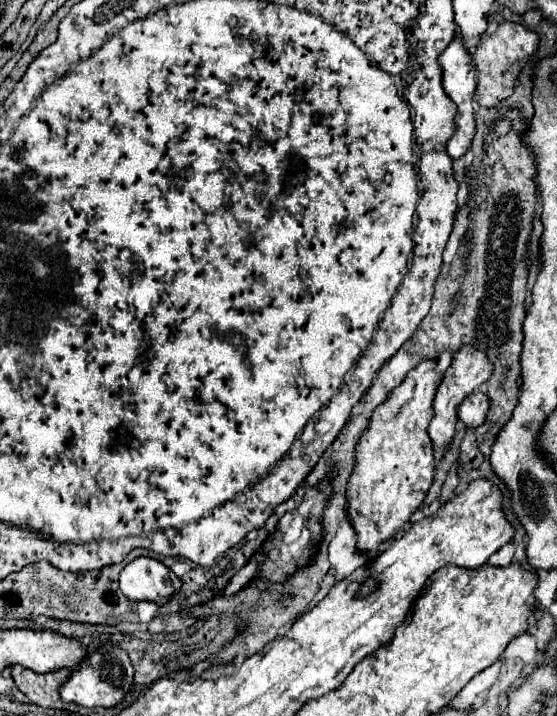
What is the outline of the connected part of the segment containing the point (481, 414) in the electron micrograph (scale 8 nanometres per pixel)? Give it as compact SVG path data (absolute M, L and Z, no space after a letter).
M475 390L457 406L457 410L459 410L459 420L465 426L479 426L481 422L485 422L485 414L489 410L489 398L483 392Z

